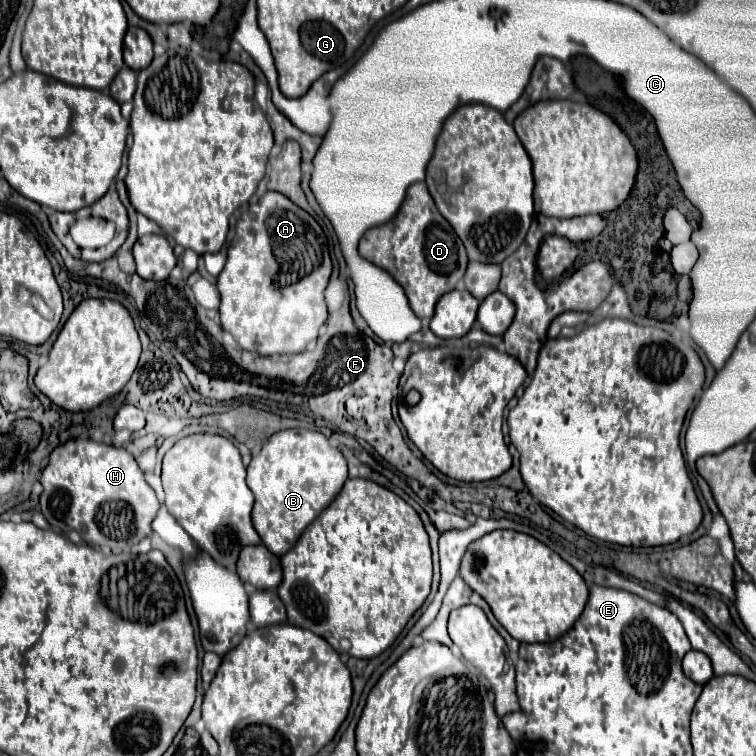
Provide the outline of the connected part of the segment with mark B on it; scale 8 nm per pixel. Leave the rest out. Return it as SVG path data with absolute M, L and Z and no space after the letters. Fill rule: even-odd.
M280 430L274 434L260 454L256 454L248 466L248 488L256 496L256 504L252 510L252 522L256 532L260 534L264 546L276 556L286 554L304 532L304 528L338 496L344 482L348 478L348 468L342 452L332 448L328 438L316 430Z

